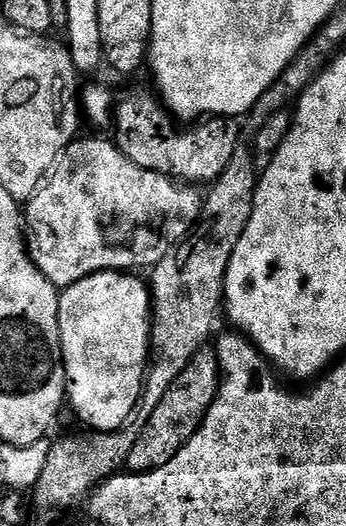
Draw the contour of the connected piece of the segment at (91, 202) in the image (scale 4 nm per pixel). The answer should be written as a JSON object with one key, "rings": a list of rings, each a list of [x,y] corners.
{"rings":[[[75,138],[63,152],[58,155],[58,161],[49,173],[48,179],[42,187],[25,201],[24,215],[26,217],[26,248],[30,251],[30,257],[34,265],[52,282],[55,288],[61,290],[88,278],[97,272],[125,272],[127,270],[138,270],[134,268],[153,269],[154,265],[159,264],[170,251],[175,248],[180,241],[186,237],[190,229],[198,222],[198,217],[202,215],[202,205],[204,196],[197,187],[191,186],[185,182],[179,182],[173,176],[165,176],[152,170],[144,170],[136,166],[127,156],[121,152],[117,143],[113,139],[107,140],[82,140]]]}

